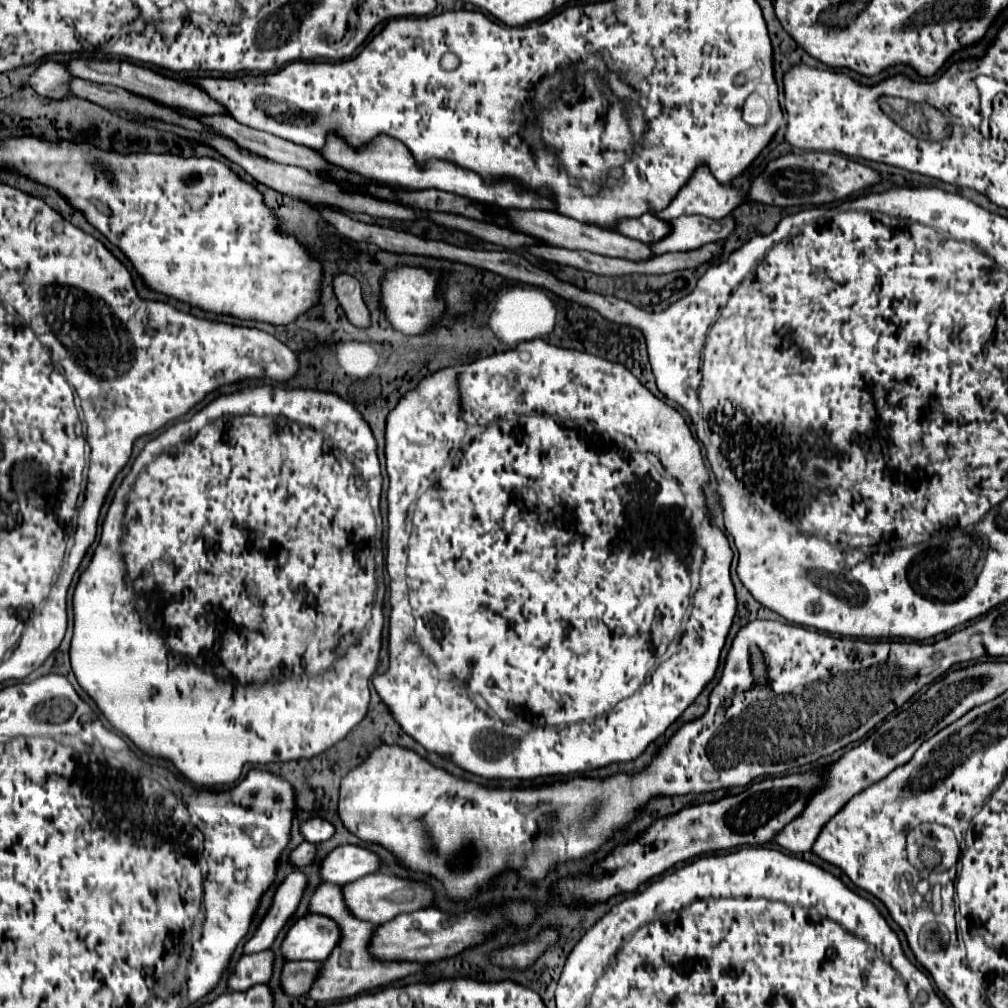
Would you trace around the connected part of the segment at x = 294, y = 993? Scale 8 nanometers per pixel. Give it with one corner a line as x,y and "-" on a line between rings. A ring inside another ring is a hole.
320,962
284,964
282,974
280,974
280,988
292,998
300,998
302,994
306,994
308,986
312,984
312,970
316,970
316,966
320,966

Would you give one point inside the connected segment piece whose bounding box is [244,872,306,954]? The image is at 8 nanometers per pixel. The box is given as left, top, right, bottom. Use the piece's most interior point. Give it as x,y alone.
287,897

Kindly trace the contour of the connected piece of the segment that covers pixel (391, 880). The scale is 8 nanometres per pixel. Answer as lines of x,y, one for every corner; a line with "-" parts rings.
368,874
356,882
350,882
342,888
344,900
346,900
346,908
360,920
372,922
372,924
384,924
392,918
396,918
398,914
404,912
414,912
420,908
426,908
432,900
432,890
426,888
424,884
414,884
408,880
400,880
388,874

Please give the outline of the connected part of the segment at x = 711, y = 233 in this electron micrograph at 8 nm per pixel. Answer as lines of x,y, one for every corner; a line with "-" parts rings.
678,216
670,220
670,234
662,240
648,244
652,256
662,256
668,252
692,252
706,244
724,240
734,230
734,218
728,216
720,222
706,216

